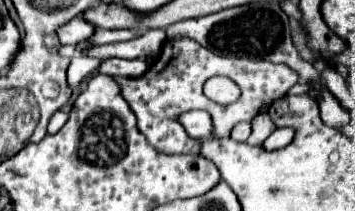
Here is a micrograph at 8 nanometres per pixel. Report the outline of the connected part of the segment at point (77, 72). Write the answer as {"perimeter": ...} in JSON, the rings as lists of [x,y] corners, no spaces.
{"perimeter":[[[75,56],[75,58],[71,60],[69,72],[67,72],[67,84],[69,84],[69,88],[75,90],[75,88],[81,84],[81,80],[83,80],[87,74],[91,74],[97,66],[99,66],[99,60],[95,60],[95,58]]]}

